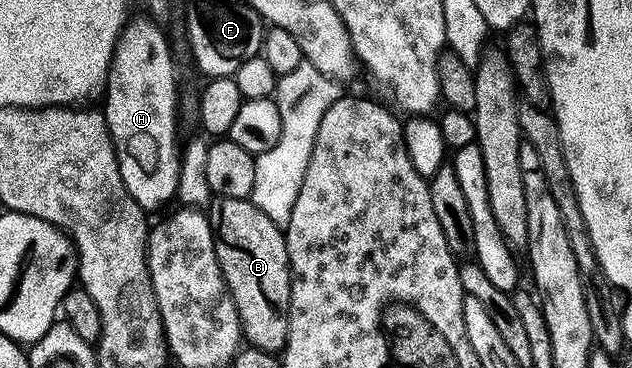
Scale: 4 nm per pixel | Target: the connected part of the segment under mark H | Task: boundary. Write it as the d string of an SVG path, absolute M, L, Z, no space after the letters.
M132 16L127 24L124 25L122 32L119 33L119 38L115 40L115 53L111 57L111 68L107 70L105 96L102 98L102 101L101 112L111 131L111 138L115 144L115 154L117 155L121 177L131 198L145 211L161 208L170 197L174 198L178 194L181 184L181 178L179 178L179 133L175 130L179 125L179 121L181 122L181 93L180 90L175 90L175 61L171 58L171 45L167 42L167 37L163 34L163 29L157 22L150 21L147 17Z

